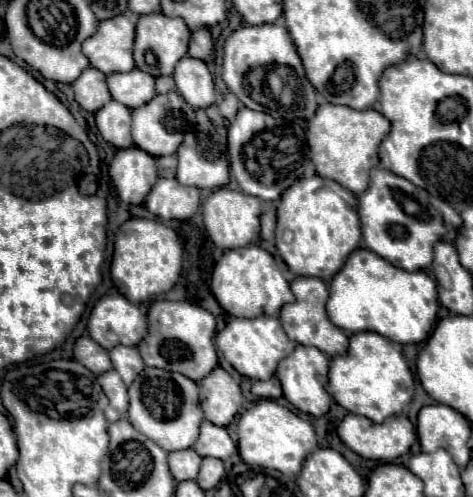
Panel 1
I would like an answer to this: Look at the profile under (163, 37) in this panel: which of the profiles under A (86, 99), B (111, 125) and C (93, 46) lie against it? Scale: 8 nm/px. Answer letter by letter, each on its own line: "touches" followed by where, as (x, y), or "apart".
A: apart
B: apart
C: touches (133, 44)

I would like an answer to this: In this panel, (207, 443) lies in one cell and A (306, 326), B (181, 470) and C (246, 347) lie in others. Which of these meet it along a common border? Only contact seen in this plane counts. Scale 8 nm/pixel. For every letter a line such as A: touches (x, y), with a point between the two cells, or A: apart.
A: apart
B: touches (196, 452)
C: apart

